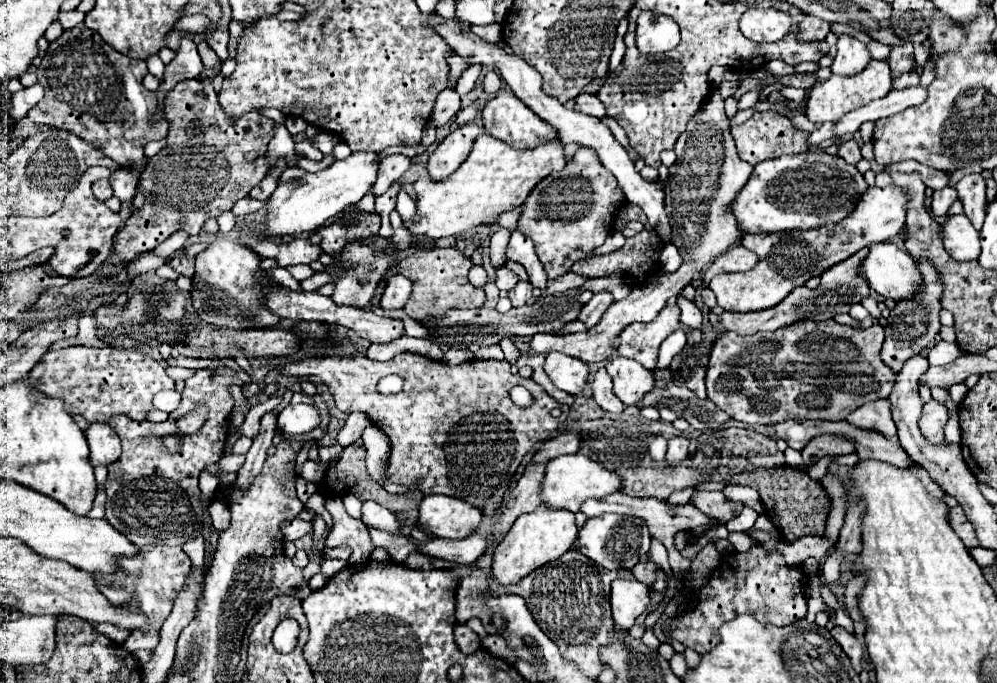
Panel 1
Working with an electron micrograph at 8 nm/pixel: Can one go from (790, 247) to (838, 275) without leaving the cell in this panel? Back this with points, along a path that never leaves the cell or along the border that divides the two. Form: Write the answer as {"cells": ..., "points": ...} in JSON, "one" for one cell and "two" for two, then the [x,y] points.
{"cells":"two","points":[[821,276],[826,269],[845,261],[858,251],[866,249]]}

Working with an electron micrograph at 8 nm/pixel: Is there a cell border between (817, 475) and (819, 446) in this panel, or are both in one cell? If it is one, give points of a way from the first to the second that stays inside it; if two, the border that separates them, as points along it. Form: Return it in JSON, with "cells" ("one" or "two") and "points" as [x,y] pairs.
{"cells":"two","points":[[809,466],[814,466],[818,461],[820,461],[820,459],[823,459],[825,456],[831,456]]}

